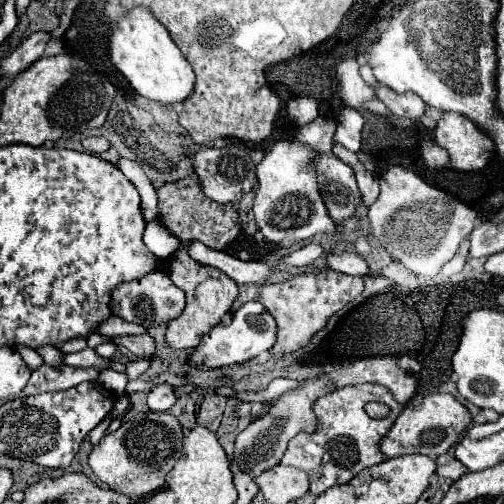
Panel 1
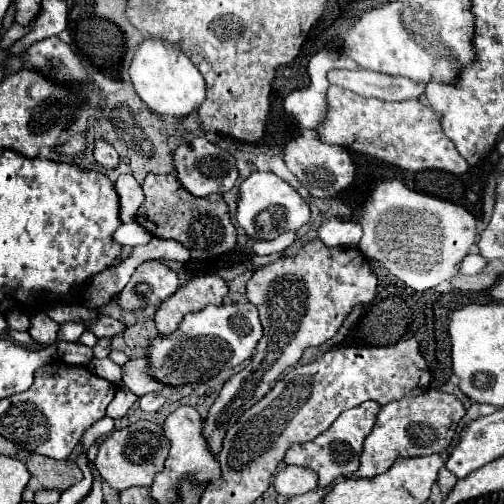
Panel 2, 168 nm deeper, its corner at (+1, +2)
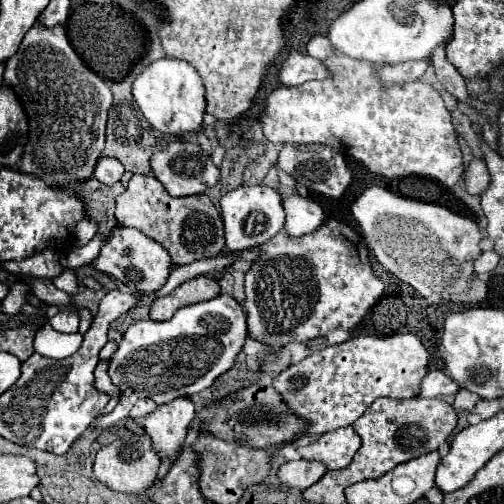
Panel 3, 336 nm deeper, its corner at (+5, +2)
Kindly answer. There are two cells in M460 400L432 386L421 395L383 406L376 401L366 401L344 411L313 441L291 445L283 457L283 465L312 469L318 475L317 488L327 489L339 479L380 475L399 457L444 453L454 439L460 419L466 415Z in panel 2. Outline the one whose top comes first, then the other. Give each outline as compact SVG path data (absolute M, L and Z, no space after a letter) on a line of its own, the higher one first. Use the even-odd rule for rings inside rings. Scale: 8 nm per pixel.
M428 388L425 393L382 406L372 432L364 440L360 466L351 478L375 477L388 470L399 457L420 457L444 453L454 439L460 419L466 415L464 403L452 393Z
M366 401L353 409L347 409L334 420L334 423L316 436L313 441L305 444L294 444L288 448L283 457L283 465L306 467L318 475L317 488L327 489L339 479L351 478L360 466L364 440L372 432L376 423L377 413L382 406L376 401Z

